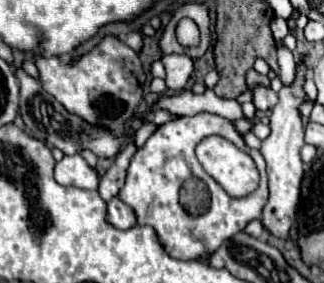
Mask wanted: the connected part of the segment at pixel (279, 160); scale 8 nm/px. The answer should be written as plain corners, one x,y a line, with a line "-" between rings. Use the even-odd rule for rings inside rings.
298,66
294,84
290,88
282,88
278,92
280,102
274,106
272,116
270,116
272,132
266,140
262,140
262,146
260,146
260,152
266,160
268,186
270,186
270,198
268,198
268,204
264,206
262,224
276,238
288,238
290,228
294,226
296,216
298,216
300,182
304,176
304,168
302,168
302,160
300,160
300,148
304,146
304,124
302,124
300,114
298,114
298,106
306,98
302,84
304,84
304,66

